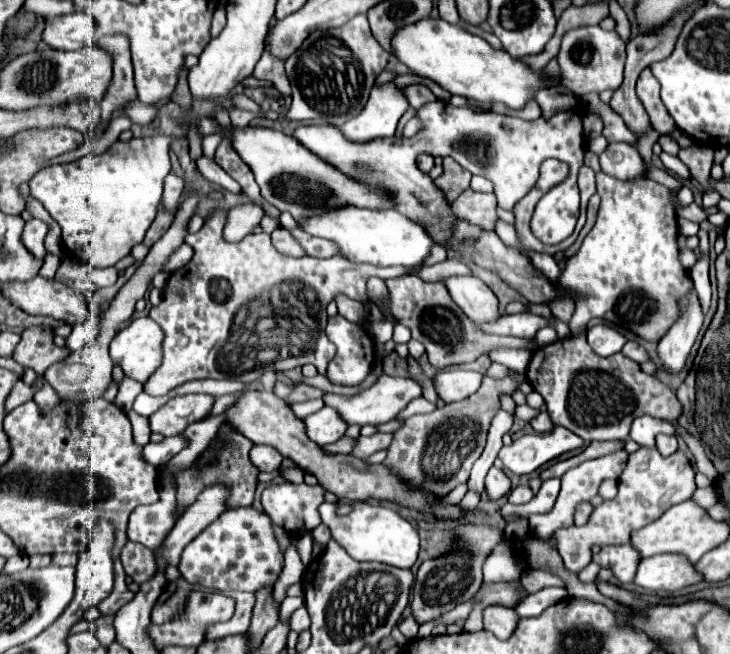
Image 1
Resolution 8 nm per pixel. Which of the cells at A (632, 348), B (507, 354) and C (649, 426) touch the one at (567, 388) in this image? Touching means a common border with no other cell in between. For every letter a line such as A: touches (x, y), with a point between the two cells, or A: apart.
A: touches (629, 358)
B: touches (529, 360)
C: touches (647, 415)

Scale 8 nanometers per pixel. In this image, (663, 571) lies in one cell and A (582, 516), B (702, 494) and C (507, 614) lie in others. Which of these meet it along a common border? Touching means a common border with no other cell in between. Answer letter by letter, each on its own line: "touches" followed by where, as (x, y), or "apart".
A: apart
B: apart
C: apart

